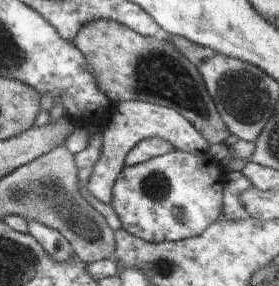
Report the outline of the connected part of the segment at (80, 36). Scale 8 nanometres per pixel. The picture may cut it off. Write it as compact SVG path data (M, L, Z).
M100 18L84 24L72 43L88 62L100 92L104 92L112 103L142 100L172 108L184 116L210 144L224 143L231 135L205 88L197 66L180 54L169 37L142 36L120 22Z

